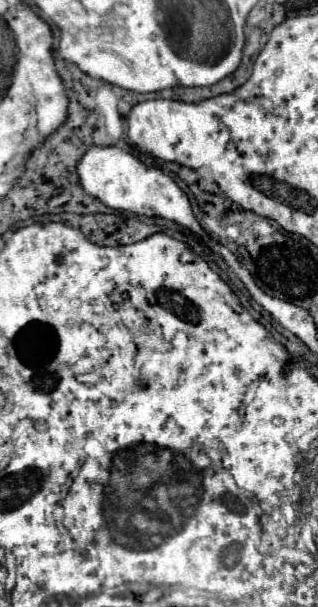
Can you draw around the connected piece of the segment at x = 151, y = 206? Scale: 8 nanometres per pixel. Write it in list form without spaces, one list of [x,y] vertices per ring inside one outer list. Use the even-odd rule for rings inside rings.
[[[91,146],[85,152],[85,156],[81,158],[77,172],[79,172],[81,186],[85,188],[85,192],[99,198],[105,206],[109,206],[113,210],[133,212],[139,216],[161,216],[165,220],[185,226],[203,241],[210,240],[210,236],[195,220],[189,198],[177,186],[177,182],[171,176],[167,176],[165,172],[161,172],[159,168],[143,164],[133,154],[129,154],[121,148],[115,148],[115,146],[105,146],[105,148]]]

